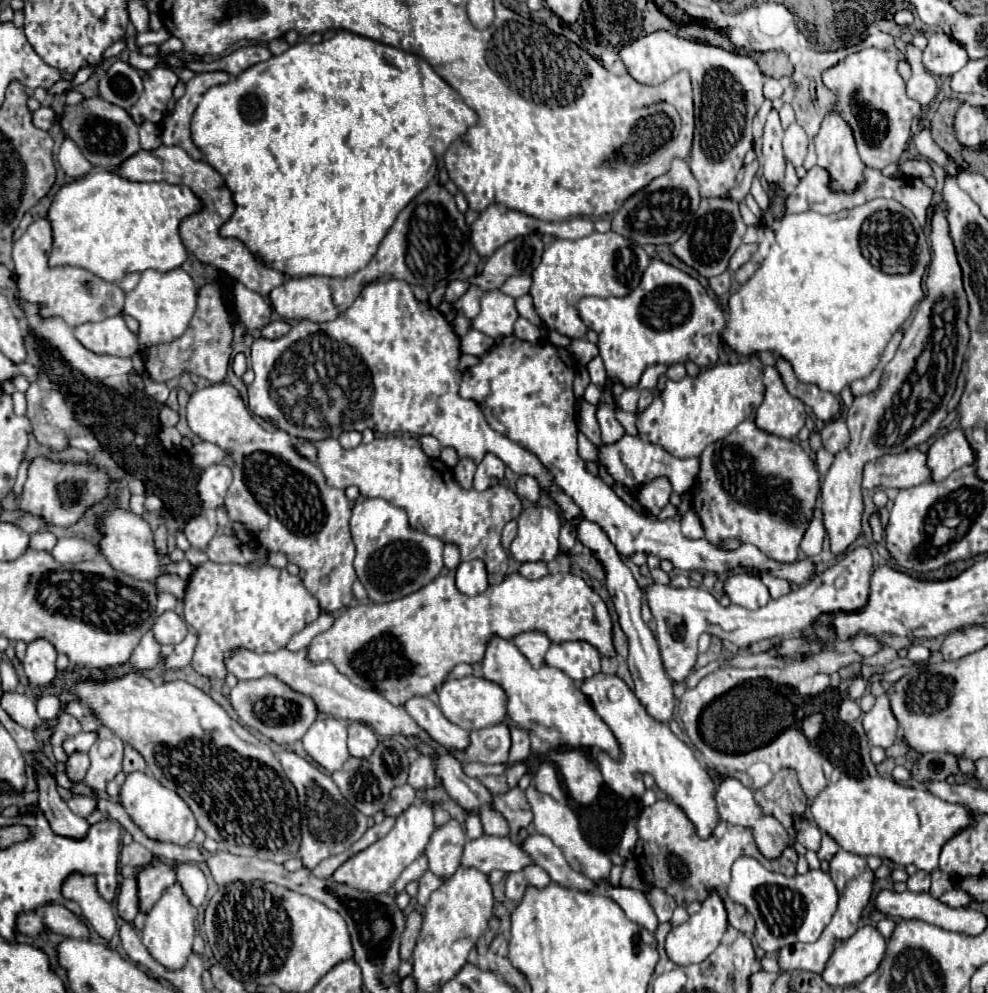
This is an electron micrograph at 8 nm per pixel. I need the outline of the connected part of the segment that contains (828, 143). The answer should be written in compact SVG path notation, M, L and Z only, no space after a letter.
M829 112L815 136L817 164L829 168L833 188L853 190L861 184L863 162L857 154L853 132L837 112Z

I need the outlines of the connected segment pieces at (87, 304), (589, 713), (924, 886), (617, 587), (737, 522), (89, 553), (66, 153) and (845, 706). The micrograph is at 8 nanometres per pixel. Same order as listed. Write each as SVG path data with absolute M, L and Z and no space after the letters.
M47 218L35 220L19 240L13 244L13 262L15 262L15 274L17 274L17 288L19 294L29 300L29 302L41 302L41 314L43 316L61 316L69 326L79 326L85 322L99 322L109 316L117 316L123 312L123 292L117 284L105 282L97 278L95 274L83 270L83 268L49 268L47 258L51 252L51 240L53 240L53 230Z
M493 636L487 642L485 656L481 660L481 672L487 680L497 682L507 694L507 714L523 730L535 732L551 748L599 748L613 758L619 758L619 746L609 726L595 714L587 698L579 692L577 682L569 680L561 670L541 666L533 668L523 652L511 644L511 640Z
M909 876L909 880L907 880L907 888L911 890L911 892L923 893L928 892L931 886L931 880L919 880L919 876Z
M581 520L581 528L577 530L579 540L589 546L597 558L603 562L605 570L607 570L607 590L611 594L611 600L615 604L615 610L619 614L619 624L621 630L625 632L627 640L629 640L629 672L633 676L635 682L635 694L641 700L641 704L645 706L645 710L659 722L669 722L671 714L673 714L673 682L667 678L663 664L661 664L661 656L659 656L659 644L653 636L653 632L649 630L649 626L641 620L641 604L643 604L643 590L639 588L639 584L635 582L631 570L621 562L617 550L613 548L613 544L609 542L609 538L605 536L605 532L589 522L589 520Z
M743 420L727 440L721 440L721 470L719 470L719 444L709 444L701 454L701 468L695 478L691 492L691 508L699 516L705 538L717 544L725 538L739 538L741 542L757 546L765 556L793 564L797 562L799 542L813 516L813 506L819 494L819 474L815 472L813 460L793 440L773 436L765 430L757 430L753 420Z
M61 538L61 540L57 540L55 548L51 550L51 556L61 564L93 560L97 554L99 554L97 546L93 546L85 540L79 540L79 538Z
M65 138L59 154L57 154L57 160L63 168L63 172L71 178L81 178L81 176L87 176L91 172L91 164L81 156L81 150L69 140Z
M845 700L845 702L841 702L841 706L839 706L839 718L843 720L843 722L853 722L853 720L857 720L861 716L861 708L859 708L859 704L855 702L855 700Z

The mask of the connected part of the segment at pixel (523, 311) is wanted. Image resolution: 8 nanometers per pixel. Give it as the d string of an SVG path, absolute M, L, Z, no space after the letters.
M529 294L517 298L517 300L515 300L515 304L517 304L517 312L519 312L523 318L527 318L529 322L533 322L535 326L541 326L541 318L537 316L537 312L535 312L531 300L533 300L533 298L531 298Z

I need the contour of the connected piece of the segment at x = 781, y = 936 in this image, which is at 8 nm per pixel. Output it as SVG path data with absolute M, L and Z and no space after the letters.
M739 858L731 870L729 896L733 902L743 904L755 918L757 930L755 938L759 946L773 954L787 944L795 944L799 940L813 942L829 924L833 912L837 910L837 888L831 876L823 870L809 870L803 876L783 876L765 870L755 858Z

